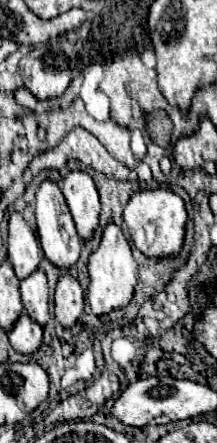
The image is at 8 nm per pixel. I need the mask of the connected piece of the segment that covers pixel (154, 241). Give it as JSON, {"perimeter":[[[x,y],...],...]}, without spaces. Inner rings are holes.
{"perimeter":[[[160,187],[134,193],[128,205],[124,207],[124,223],[130,231],[136,249],[142,251],[146,257],[156,257],[156,259],[178,255],[182,251],[186,219],[188,215],[186,215],[184,201],[176,193]]]}

